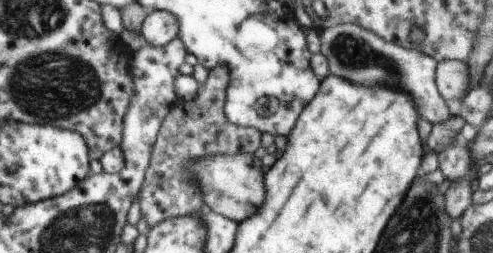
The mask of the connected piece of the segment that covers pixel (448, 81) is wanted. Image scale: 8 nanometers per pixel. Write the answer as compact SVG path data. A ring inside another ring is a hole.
M457 59L438 61L437 85L439 94L442 94L444 99L461 98L467 92L470 80L471 78L467 78L467 66L463 61Z

